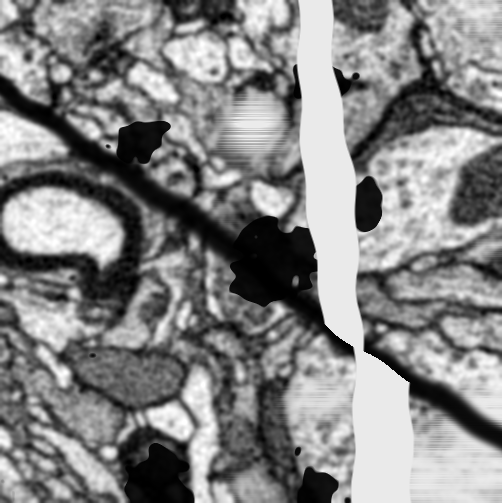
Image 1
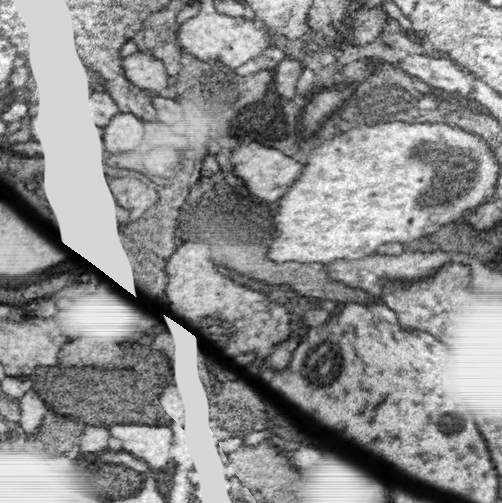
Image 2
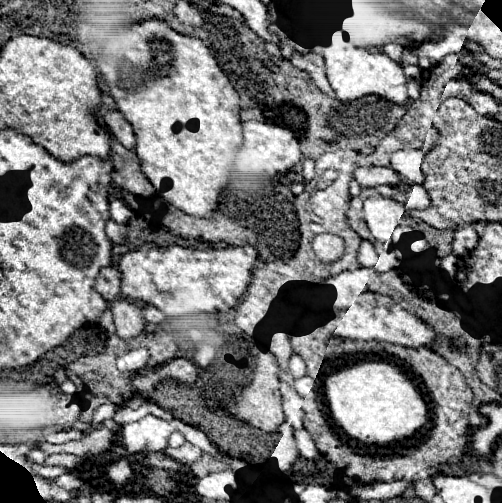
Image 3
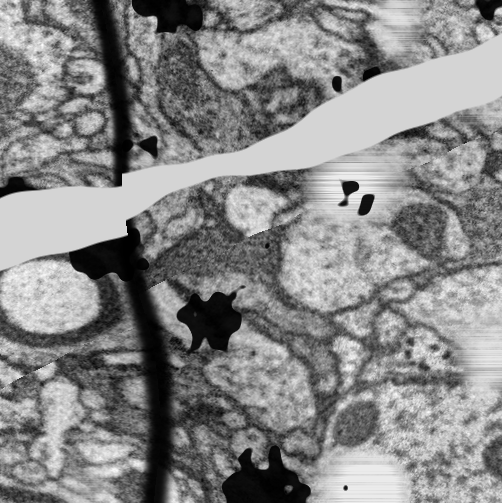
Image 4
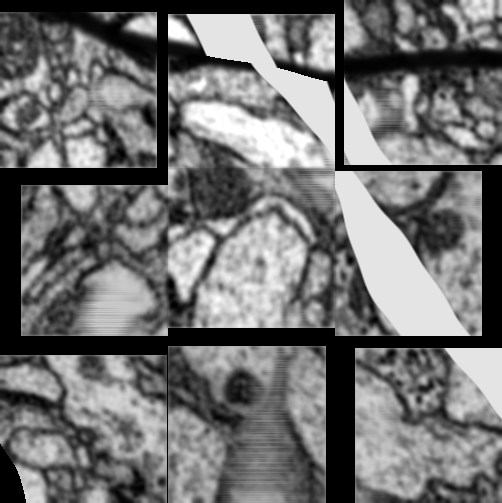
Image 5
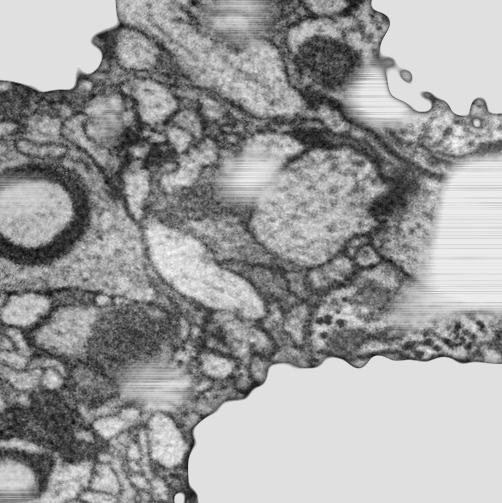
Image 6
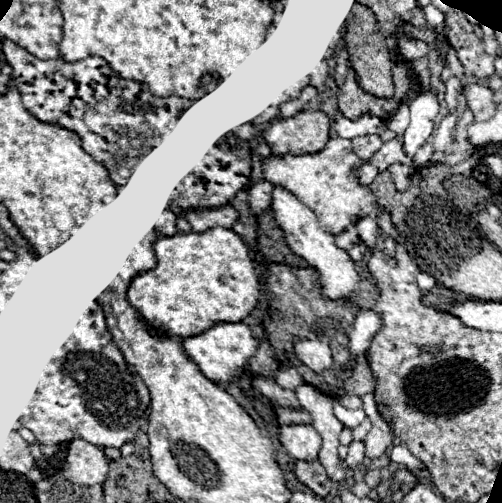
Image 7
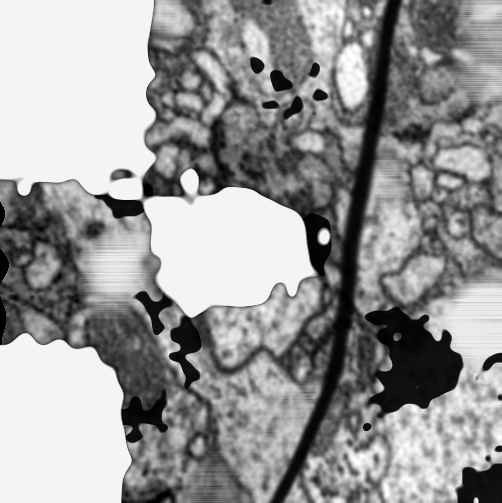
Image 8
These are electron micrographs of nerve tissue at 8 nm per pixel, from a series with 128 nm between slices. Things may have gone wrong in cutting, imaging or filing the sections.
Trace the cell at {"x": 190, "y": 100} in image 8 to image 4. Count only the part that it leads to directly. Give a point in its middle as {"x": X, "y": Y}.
{"x": 90, "y": 122}

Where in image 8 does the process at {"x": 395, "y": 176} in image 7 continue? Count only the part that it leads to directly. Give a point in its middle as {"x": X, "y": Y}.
{"x": 276, "y": 18}

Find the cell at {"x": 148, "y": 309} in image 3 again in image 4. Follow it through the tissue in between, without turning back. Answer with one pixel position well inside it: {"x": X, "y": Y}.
{"x": 233, "y": 419}

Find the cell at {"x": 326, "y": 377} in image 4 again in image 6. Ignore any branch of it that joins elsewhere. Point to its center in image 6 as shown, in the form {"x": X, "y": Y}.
{"x": 296, "y": 320}

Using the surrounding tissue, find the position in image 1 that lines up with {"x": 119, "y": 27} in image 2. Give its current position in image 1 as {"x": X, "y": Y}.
{"x": 114, "y": 38}

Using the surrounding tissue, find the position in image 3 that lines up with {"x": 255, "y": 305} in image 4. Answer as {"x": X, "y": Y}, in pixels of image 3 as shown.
{"x": 225, "y": 243}

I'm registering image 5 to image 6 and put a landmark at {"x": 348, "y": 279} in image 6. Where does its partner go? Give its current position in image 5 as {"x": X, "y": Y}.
{"x": 321, "y": 282}

